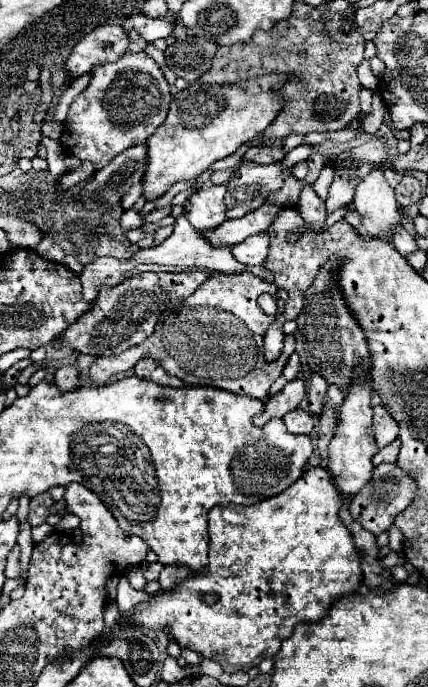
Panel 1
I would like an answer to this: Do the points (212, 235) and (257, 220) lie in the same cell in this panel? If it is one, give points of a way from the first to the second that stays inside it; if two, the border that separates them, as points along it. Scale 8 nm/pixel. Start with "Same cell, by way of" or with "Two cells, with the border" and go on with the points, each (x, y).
Same cell, by way of (249, 229)

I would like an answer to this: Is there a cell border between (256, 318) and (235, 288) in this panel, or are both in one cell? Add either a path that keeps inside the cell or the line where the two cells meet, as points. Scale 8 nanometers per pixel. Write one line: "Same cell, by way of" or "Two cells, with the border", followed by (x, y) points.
Same cell, by way of (247, 316)

